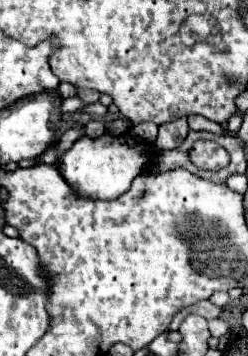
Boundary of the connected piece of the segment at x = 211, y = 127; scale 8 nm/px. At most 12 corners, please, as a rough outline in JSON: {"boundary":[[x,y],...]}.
{"boundary":[[189,116],[191,130],[227,134],[217,122],[203,116]]}

